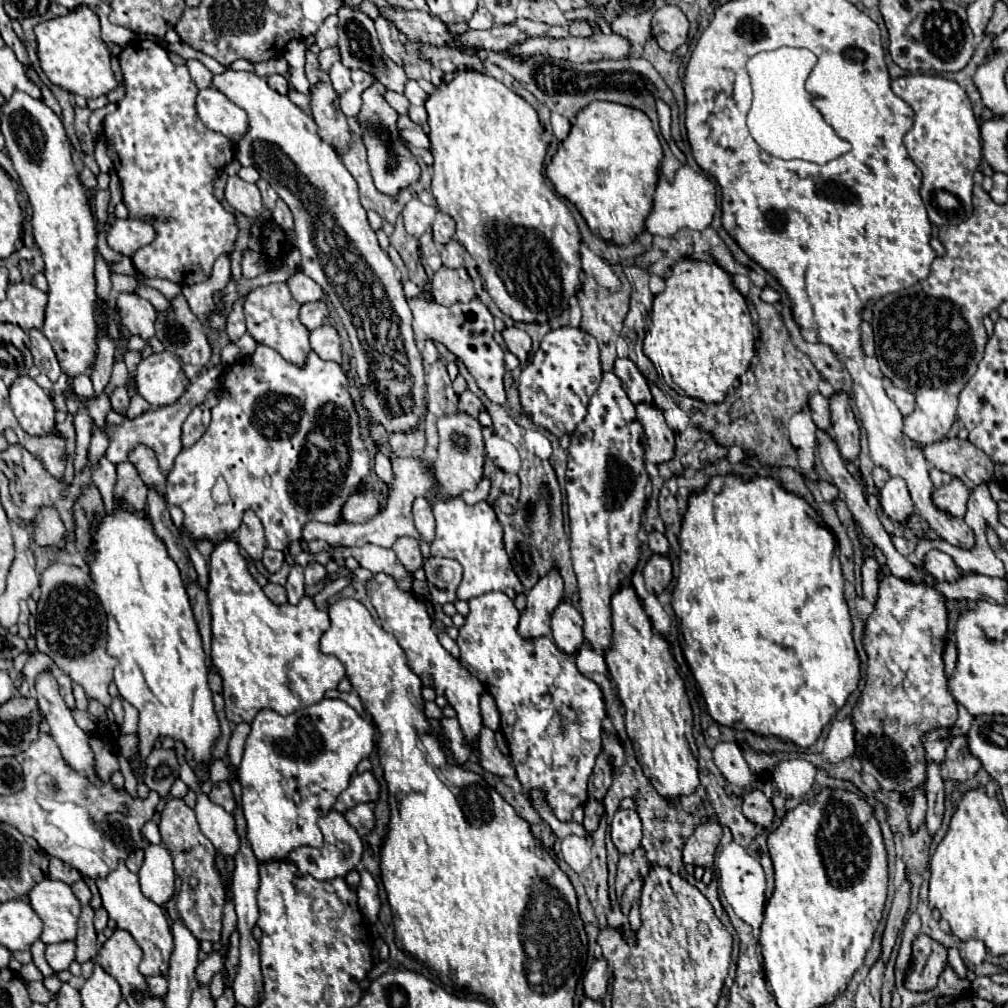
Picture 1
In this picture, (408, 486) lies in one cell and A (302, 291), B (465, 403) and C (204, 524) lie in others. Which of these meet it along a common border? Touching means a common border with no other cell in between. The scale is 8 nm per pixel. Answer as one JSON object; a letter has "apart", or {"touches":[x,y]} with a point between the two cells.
{"A":"apart","B":"apart","C":{"touches":[316,521]}}

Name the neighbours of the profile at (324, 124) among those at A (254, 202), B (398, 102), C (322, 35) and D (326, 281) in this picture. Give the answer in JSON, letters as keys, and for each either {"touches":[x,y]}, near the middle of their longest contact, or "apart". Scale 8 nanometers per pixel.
{"A":"apart","B":"apart","C":"apart","D":{"touches":[322,137]}}

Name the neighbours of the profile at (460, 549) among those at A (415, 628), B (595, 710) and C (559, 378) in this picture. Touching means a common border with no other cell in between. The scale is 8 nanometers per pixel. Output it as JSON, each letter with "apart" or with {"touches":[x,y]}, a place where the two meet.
{"A":"apart","B":{"touches":[491,591]},"C":"apart"}

